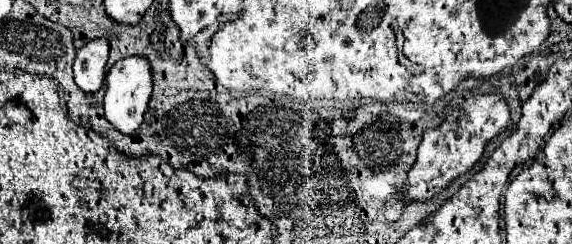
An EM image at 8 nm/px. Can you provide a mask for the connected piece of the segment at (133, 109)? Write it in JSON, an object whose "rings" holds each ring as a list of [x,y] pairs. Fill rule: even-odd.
{"rings":[[[130,56],[124,60],[118,60],[108,76],[106,76],[106,96],[104,96],[104,116],[106,120],[120,132],[120,134],[134,134],[138,126],[144,120],[144,112],[148,108],[152,92],[152,76],[150,76],[150,66],[146,58],[142,56]]]}

